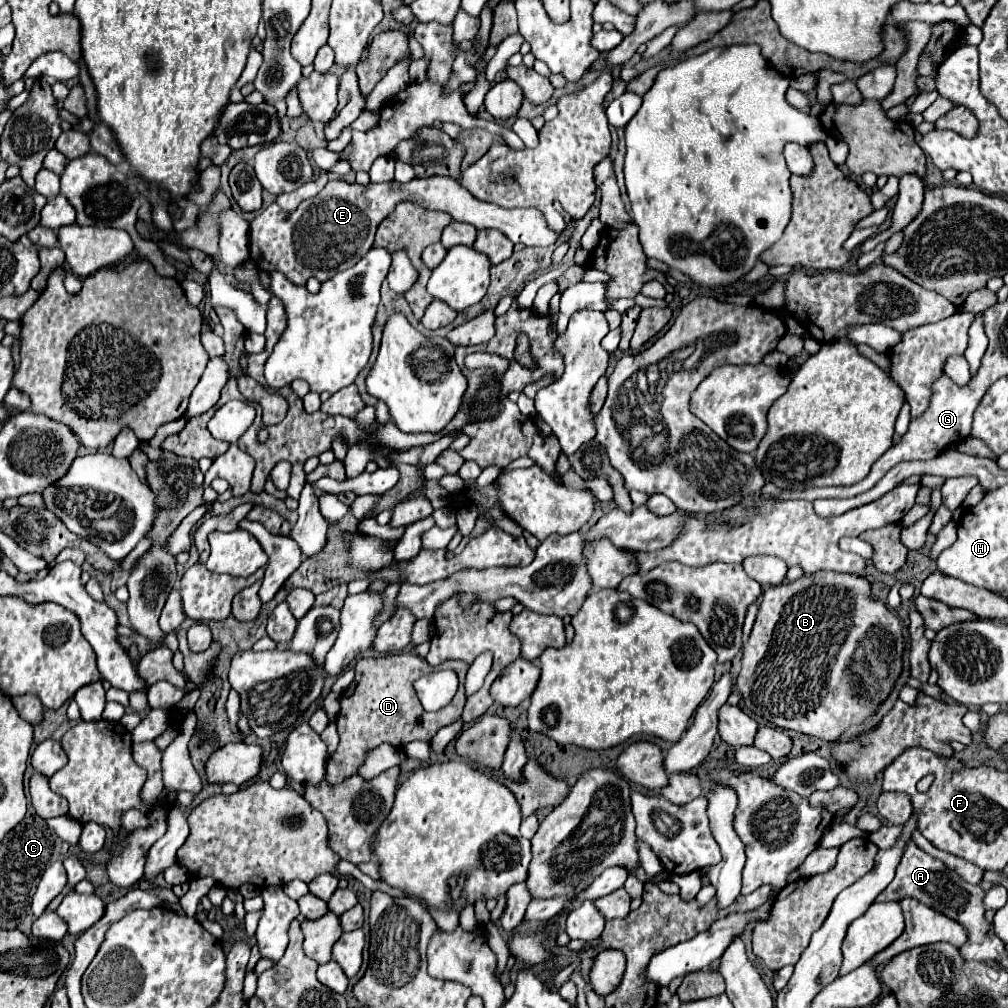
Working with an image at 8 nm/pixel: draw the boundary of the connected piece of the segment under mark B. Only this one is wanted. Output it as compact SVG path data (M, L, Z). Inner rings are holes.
M817 571L813 575L803 575L797 581L769 585L763 589L751 637L743 645L743 667L737 677L737 689L751 713L765 717L781 729L791 729L835 743L851 725L865 723L873 717L879 705L889 697L903 671L903 651L903 625L885 603L871 595L871 583L867 577ZM827 653L837 653L829 665L829 675ZM865 669L871 669L871 677L865 677Z

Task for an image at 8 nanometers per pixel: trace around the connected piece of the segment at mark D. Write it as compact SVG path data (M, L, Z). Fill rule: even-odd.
M393 653L385 657L363 657L355 663L355 679L353 683L341 693L339 705L341 711L337 715L337 731L339 731L339 747L331 755L327 763L327 781L331 785L341 783L345 777L357 773L359 765L365 759L365 753L369 749L379 747L381 743L391 743L399 749L403 749L411 741L429 741L435 737L435 733L441 727L451 725L461 717L463 707L465 707L465 673L467 665L463 661L447 661L441 667L431 667L425 659L421 659L415 653ZM437 669L451 669L457 671L459 677L459 689L453 697L453 701L443 707L437 713L429 713L421 707L413 683L425 675L425 671L437 671Z

